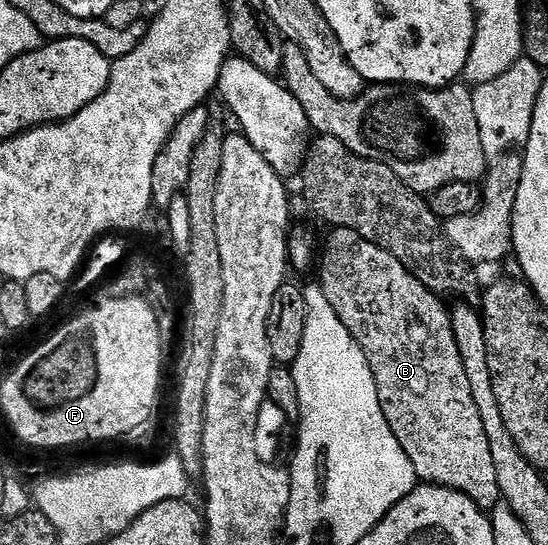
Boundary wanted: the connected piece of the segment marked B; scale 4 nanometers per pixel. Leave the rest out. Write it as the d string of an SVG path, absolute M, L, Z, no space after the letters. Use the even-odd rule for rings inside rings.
M348 228L331 229L326 247L321 247L322 271L317 281L322 287L328 304L336 308L336 316L352 332L356 344L364 352L376 380L380 396L380 408L388 428L400 440L400 448L412 460L412 468L423 483L447 486L466 494L478 507L487 512L503 501L500 484L496 480L496 464L492 464L492 452L488 448L488 436L484 436L484 424L480 420L480 408L472 400L472 387L464 372L464 360L460 360L460 348L456 348L456 336L452 332L450 310L441 297L434 294L404 268L384 248L364 240L359 233Z

